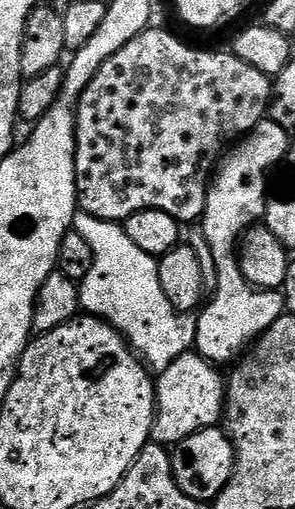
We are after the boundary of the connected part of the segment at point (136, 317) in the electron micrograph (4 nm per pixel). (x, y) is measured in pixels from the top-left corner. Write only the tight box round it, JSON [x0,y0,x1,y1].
[73,211,197,375]

